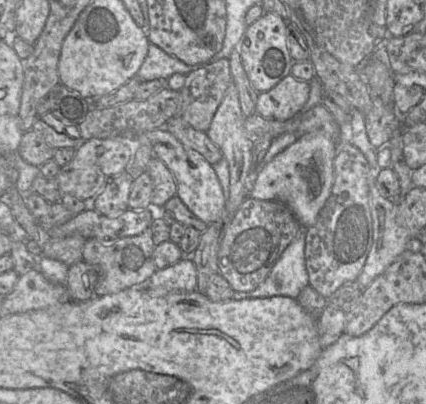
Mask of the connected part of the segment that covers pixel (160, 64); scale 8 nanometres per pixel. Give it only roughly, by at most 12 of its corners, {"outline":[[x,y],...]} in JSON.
{"outline":[[149,42],[148,53],[137,72],[141,81],[167,80],[187,75],[187,65]]}

